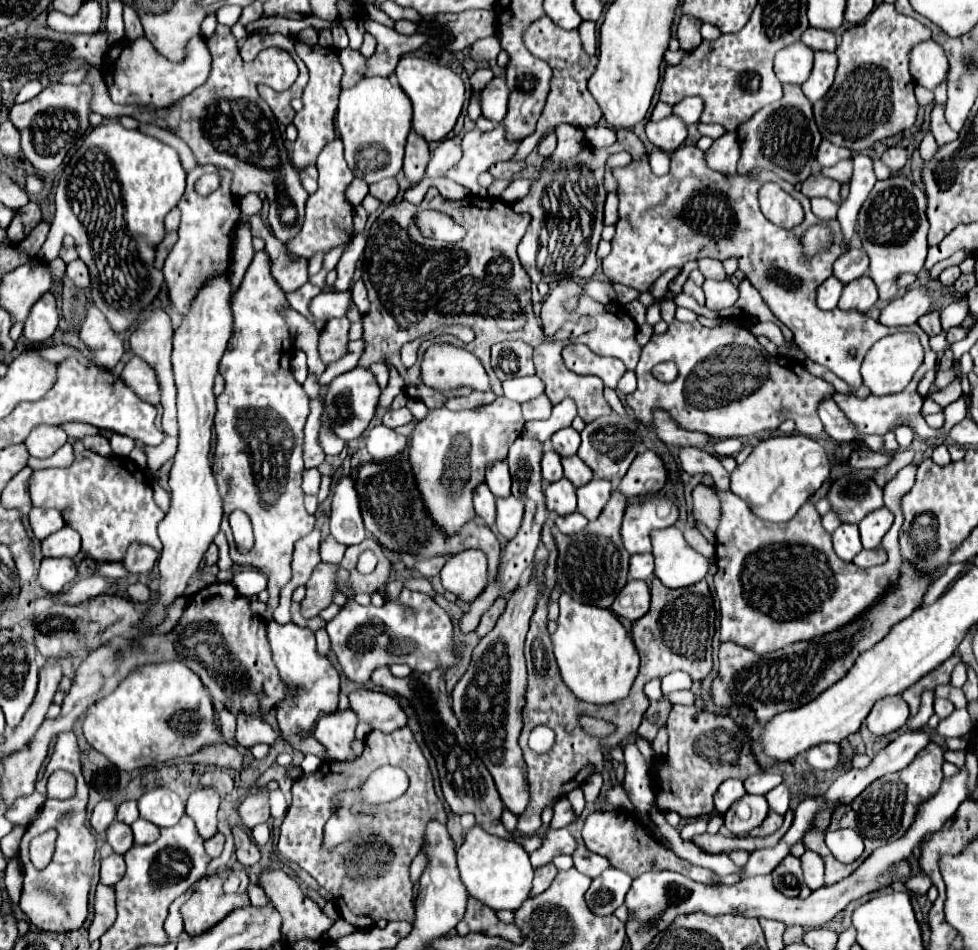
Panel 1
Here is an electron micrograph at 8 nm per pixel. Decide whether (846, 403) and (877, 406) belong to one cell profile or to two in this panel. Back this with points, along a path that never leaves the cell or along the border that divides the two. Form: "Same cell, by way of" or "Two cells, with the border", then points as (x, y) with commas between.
Same cell, by way of (861, 410)

